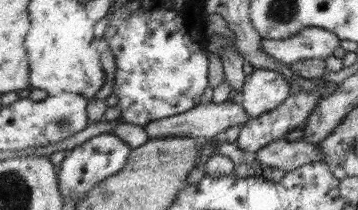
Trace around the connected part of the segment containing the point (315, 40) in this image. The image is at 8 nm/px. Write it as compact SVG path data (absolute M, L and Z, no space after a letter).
M306 28L297 35L283 41L261 39L261 49L283 64L295 63L302 59L326 59L333 55L342 39L321 28Z

